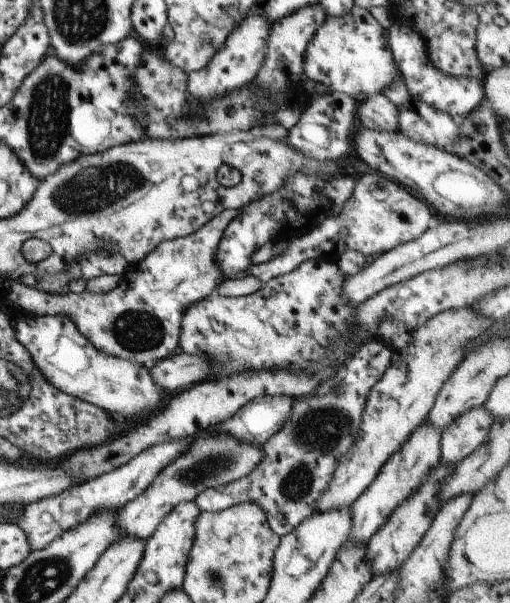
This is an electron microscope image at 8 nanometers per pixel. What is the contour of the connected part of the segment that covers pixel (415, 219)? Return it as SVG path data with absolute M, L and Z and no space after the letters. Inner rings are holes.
M379 174L357 176L357 185L353 195L345 201L341 213L337 217L326 217L325 221L308 229L301 235L292 231L283 240L287 247L283 253L273 257L267 263L261 265L249 265L247 271L243 271L242 277L256 277L263 283L271 281L275 277L291 273L299 264L309 259L337 263L345 251L359 251L365 255L379 255L398 245L417 239L424 231L434 228L440 221L425 201L411 194L403 185Z

